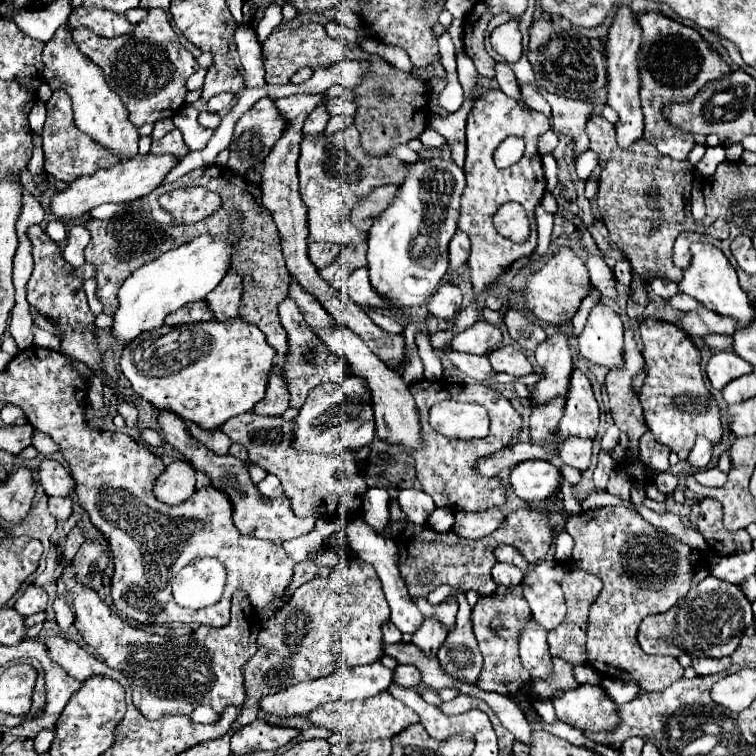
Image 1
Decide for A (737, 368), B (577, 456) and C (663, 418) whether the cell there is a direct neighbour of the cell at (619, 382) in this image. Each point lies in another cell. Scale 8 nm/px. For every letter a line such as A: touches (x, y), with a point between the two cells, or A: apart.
A: apart
B: apart
C: touches (642, 411)

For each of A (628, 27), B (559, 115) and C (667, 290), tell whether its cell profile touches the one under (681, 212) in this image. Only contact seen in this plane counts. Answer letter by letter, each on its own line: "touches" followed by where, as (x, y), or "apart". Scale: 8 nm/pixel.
A: touches (618, 144)
B: touches (586, 132)
C: touches (661, 278)

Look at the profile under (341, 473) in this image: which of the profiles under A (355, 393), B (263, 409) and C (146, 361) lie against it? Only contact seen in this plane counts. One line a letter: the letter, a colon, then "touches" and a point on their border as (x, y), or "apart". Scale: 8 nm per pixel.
A: touches (314, 453)
B: touches (265, 416)
C: touches (234, 416)

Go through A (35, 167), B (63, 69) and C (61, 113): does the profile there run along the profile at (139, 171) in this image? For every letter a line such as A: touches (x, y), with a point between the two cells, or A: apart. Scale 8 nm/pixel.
A: apart
B: touches (128, 159)
C: touches (90, 174)

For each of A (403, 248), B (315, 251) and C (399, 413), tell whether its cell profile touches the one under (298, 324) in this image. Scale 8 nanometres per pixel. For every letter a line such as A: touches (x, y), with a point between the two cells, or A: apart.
A: apart
B: apart
C: touches (331, 350)

